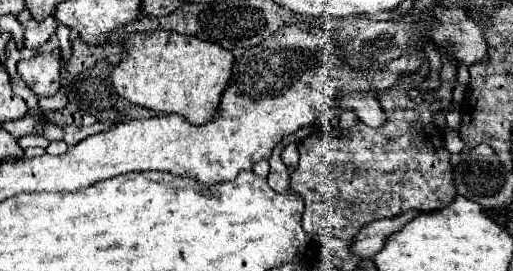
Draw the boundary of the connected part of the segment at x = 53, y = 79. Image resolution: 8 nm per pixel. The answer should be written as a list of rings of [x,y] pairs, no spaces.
[[[50,51],[20,59],[18,73],[36,95],[54,95],[60,89],[60,55]]]

